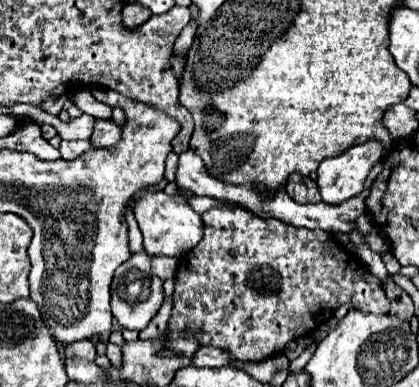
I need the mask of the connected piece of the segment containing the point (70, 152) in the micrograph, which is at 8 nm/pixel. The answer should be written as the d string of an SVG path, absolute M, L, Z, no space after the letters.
M62 140L62 144L60 144L60 156L64 158L64 160L76 160L78 156L82 156L84 152L88 152L88 150L94 150L94 146L88 142L88 140L76 140L76 142L72 142L72 140Z

